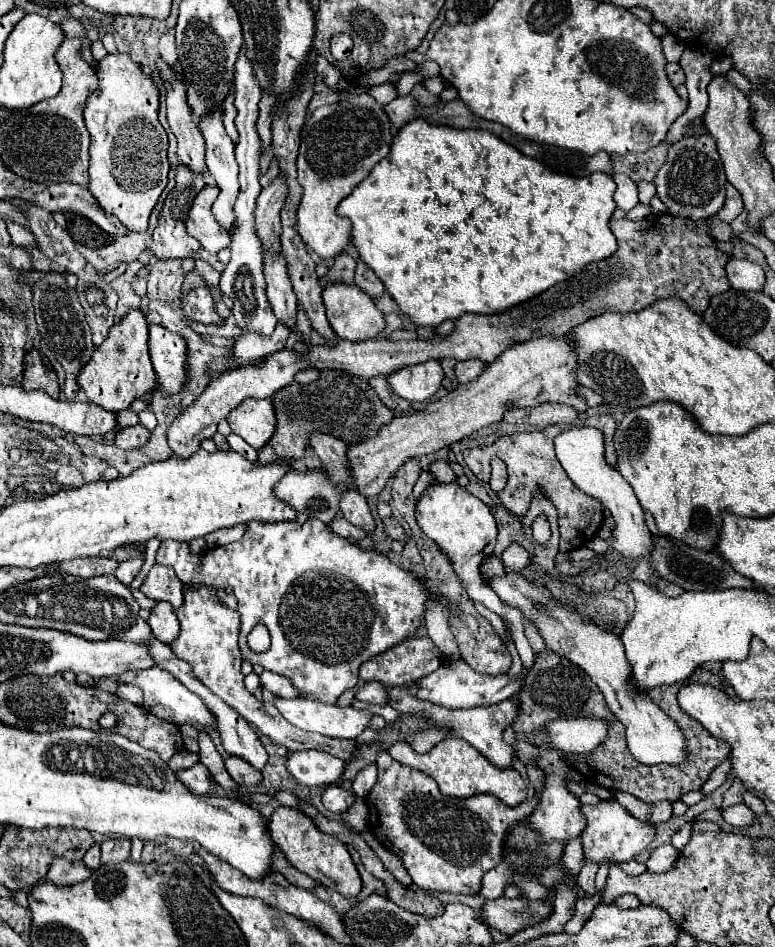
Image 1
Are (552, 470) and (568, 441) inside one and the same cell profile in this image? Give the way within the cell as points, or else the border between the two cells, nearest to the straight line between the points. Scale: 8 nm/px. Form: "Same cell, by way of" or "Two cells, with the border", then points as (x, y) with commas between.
Two cells, with the border (574, 424), (573, 428), (560, 433), (554, 439), (556, 457), (562, 464), (567, 476), (574, 482), (574, 485), (584, 493), (600, 500), (603, 508)

